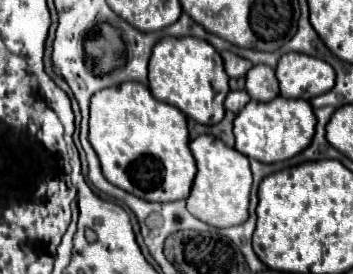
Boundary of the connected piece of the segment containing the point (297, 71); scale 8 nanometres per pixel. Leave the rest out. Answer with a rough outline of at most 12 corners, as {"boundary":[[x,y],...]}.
{"boundary":[[284,54],[280,96],[312,100],[334,86],[324,60]]}

